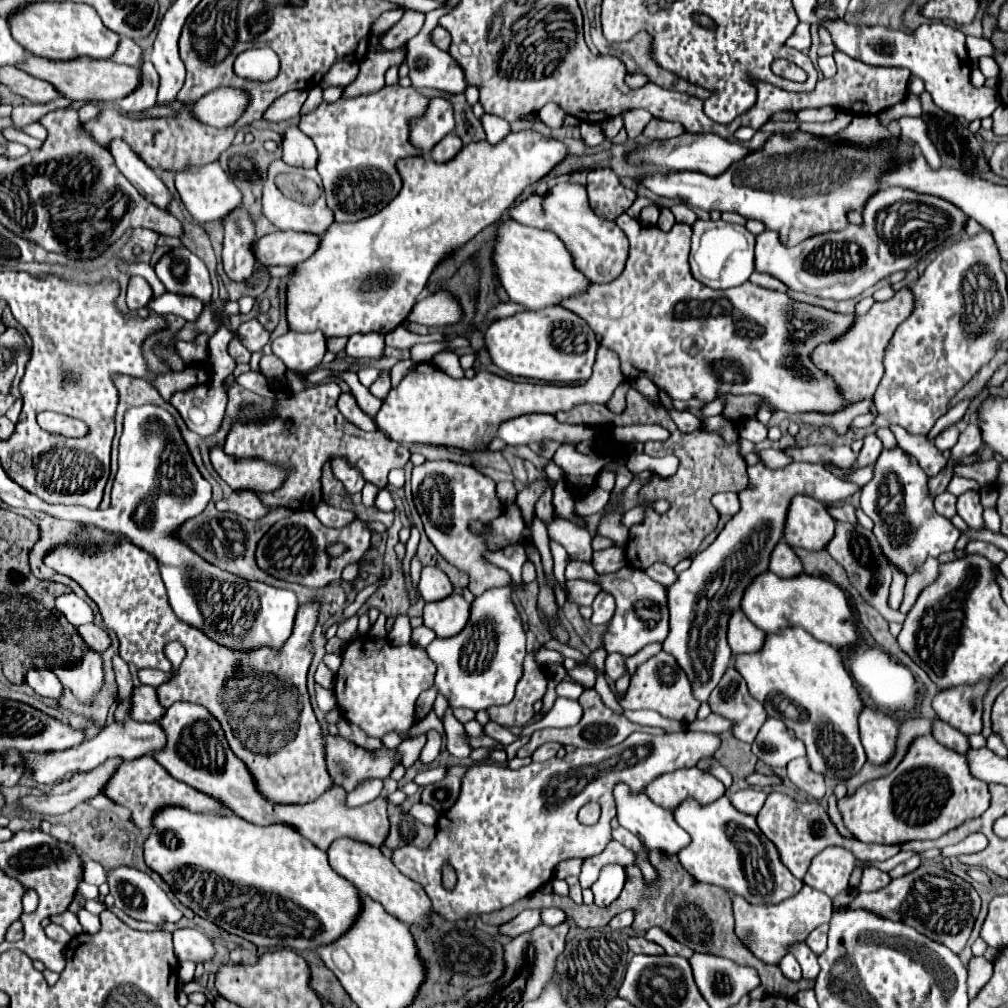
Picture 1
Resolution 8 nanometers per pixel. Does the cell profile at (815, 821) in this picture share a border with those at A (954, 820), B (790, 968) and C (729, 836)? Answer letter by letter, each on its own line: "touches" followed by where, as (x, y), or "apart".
A: touches (873, 843)
B: apart
C: touches (777, 851)

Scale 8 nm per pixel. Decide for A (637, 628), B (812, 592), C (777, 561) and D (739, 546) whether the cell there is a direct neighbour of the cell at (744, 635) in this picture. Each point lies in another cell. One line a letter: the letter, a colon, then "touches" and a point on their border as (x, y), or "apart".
A: apart
B: touches (753, 623)
C: apart
D: touches (727, 631)

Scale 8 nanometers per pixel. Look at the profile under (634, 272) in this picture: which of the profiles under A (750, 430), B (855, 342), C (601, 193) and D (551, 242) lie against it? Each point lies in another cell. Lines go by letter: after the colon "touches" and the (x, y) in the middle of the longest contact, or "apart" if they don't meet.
A: apart
B: touches (821, 371)
C: touches (619, 216)
D: touches (577, 295)

